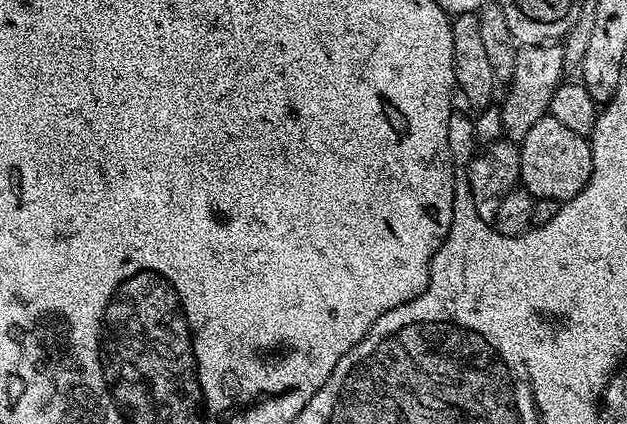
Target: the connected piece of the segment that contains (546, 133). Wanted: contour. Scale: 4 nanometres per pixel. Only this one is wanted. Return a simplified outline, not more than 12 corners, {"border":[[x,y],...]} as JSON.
{"border":[[550,114],[519,144],[536,200],[571,200],[592,170],[588,137]]}

